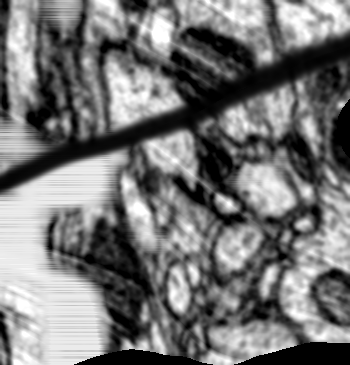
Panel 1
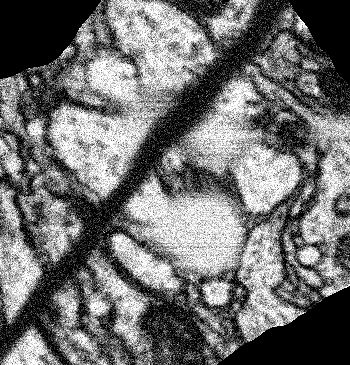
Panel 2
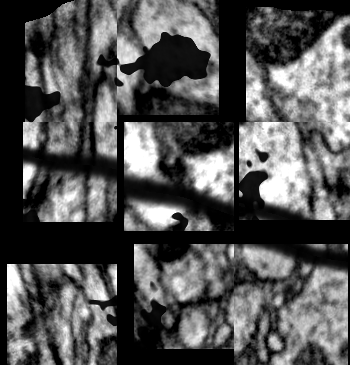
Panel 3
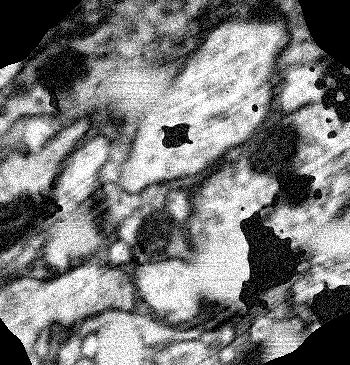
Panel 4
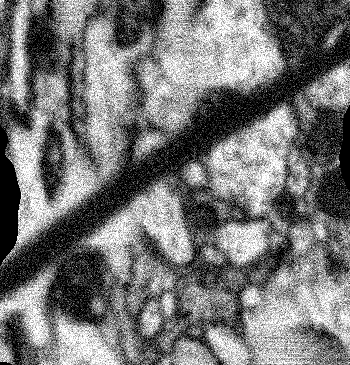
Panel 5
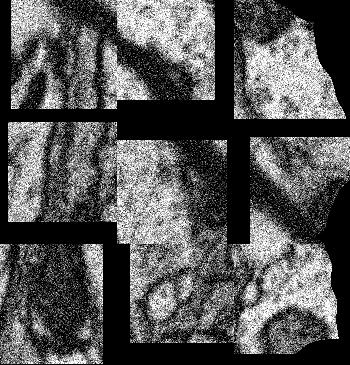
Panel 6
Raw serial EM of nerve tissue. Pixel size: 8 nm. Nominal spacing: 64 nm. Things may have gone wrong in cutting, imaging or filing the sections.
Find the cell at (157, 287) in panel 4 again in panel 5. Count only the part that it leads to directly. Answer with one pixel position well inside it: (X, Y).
(246, 242)

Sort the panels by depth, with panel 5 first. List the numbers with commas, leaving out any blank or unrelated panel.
5, 6, 1, 3, 2, 4

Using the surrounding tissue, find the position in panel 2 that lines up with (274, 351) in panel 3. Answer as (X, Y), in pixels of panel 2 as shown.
(310, 261)

